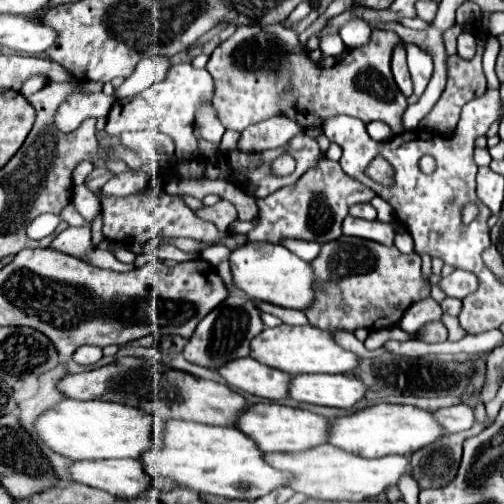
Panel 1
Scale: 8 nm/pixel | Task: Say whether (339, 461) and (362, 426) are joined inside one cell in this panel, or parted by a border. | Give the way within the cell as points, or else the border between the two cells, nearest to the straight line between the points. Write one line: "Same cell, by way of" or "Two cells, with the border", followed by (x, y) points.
Two cells, with the border (330, 443), (332, 445), (335, 445), (337, 448), (344, 449), (345, 452), (355, 453), (360, 457), (378, 458), (384, 457), (384, 455), (412, 455)

